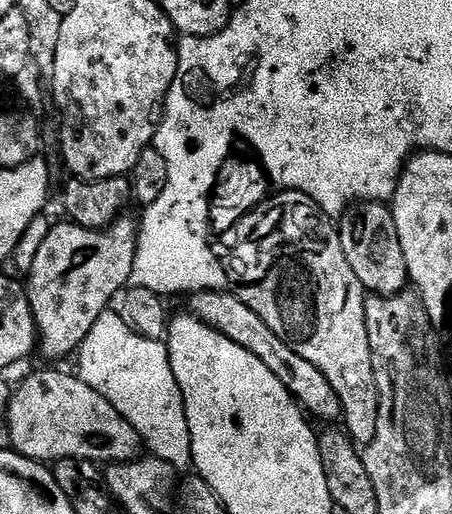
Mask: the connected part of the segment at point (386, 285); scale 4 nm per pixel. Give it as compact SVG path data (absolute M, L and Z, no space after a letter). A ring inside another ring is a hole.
M361 202L350 207L347 214L340 217L339 239L343 246L343 254L349 256L351 270L357 272L359 282L366 290L371 290L375 296L394 296L398 290L404 289L407 284L405 271L405 259L403 258L403 246L397 240L395 230L395 218L391 215L388 207L377 202Z

